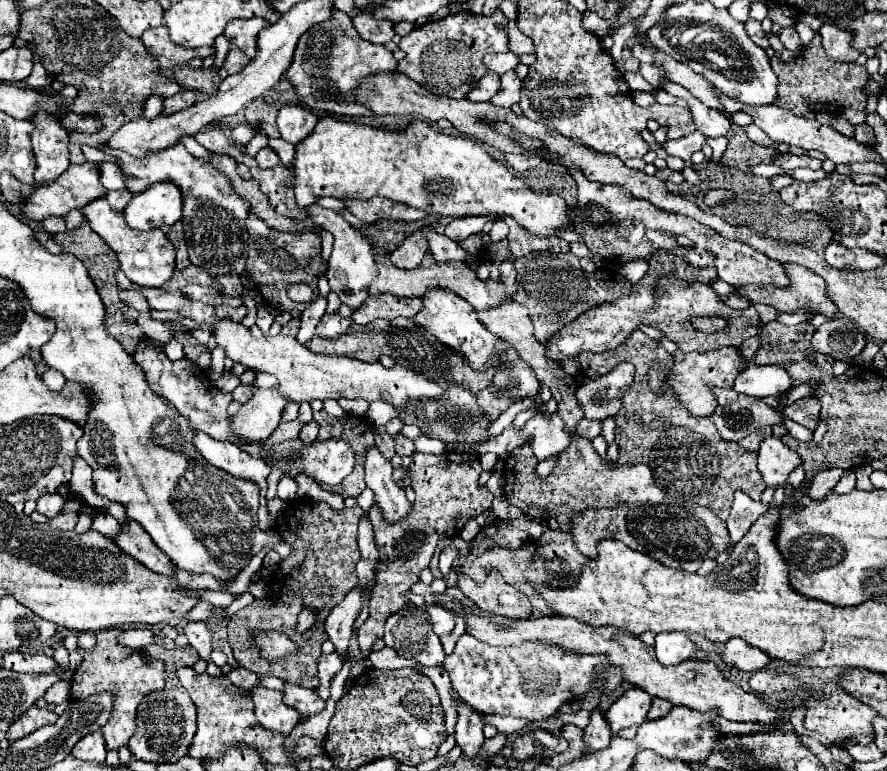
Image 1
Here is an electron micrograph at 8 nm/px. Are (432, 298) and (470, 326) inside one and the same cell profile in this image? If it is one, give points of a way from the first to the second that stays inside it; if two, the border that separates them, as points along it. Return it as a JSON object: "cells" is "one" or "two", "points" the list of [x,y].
{"cells":"one","points":[[449,314]]}

